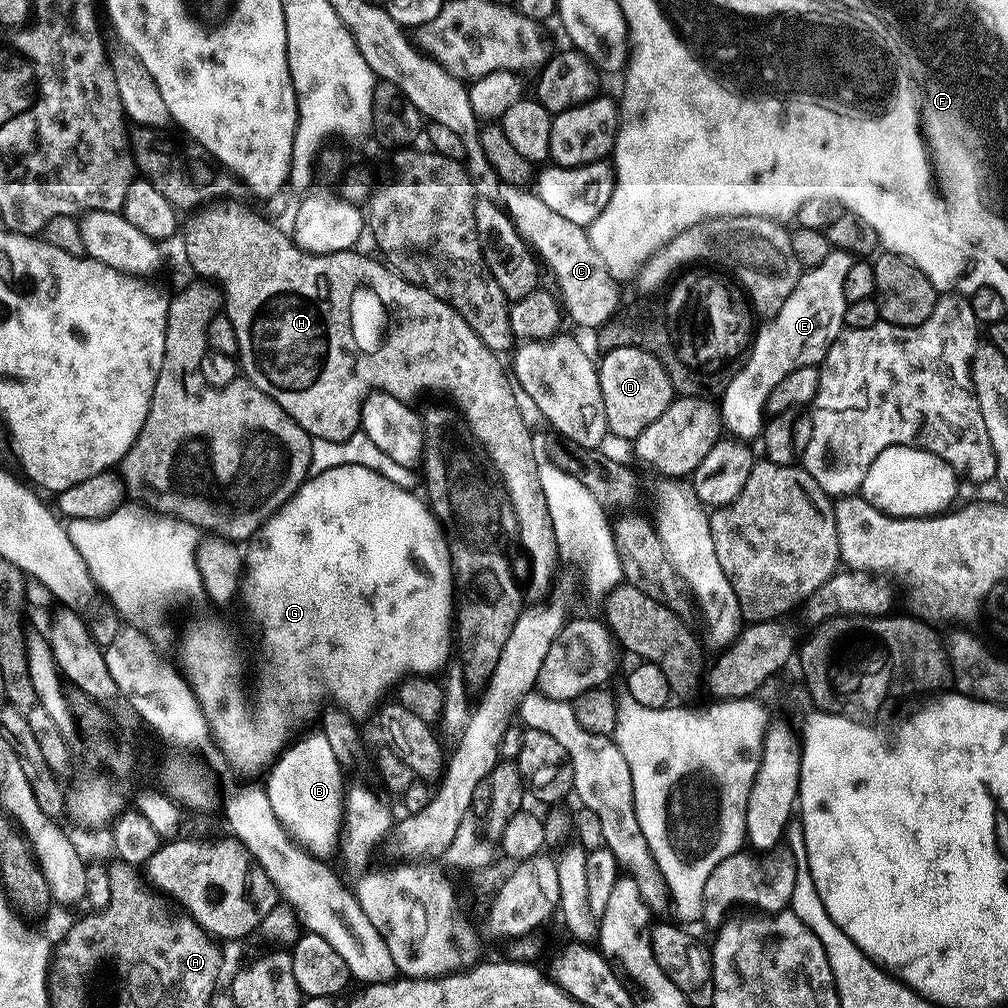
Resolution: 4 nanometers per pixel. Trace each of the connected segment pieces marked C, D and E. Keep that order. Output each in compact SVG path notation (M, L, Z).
M511 186L505 191L506 196L502 202L508 214L522 225L527 239L534 242L539 257L546 263L547 271L549 268L556 275L556 282L566 300L565 302L563 298L567 317L569 314L575 325L595 329L605 324L617 313L615 310L620 298L620 286L594 248L587 229L581 223L570 222L569 219L562 218L562 214L550 210L550 206L546 206L546 202L542 202L535 191Z
M622 346L603 353L598 364L600 373L600 389L604 395L604 405L609 417L620 424L624 424L625 433L639 434L646 426L653 424L671 405L674 399L674 385L668 372L664 369L664 361L660 357L650 354L634 346Z
M829 251L821 264L801 271L800 281L785 300L779 301L775 309L776 317L761 328L759 325L750 351L739 365L740 372L733 374L732 381L724 388L724 397L718 400L723 427L733 437L744 440L759 437L766 423L764 403L767 400L769 403L770 395L787 381L790 374L800 368L819 365L828 347L844 331L844 315L848 305L844 296L844 282L846 270L850 270L853 262L854 258L849 252Z

